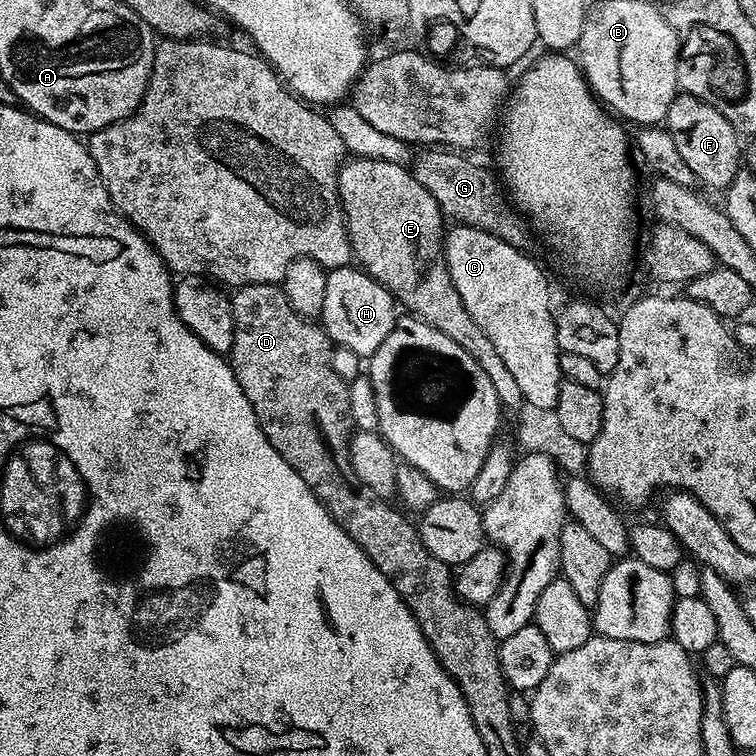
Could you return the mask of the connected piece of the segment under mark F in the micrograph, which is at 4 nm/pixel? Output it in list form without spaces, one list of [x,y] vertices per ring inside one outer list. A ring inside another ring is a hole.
[[[680,92],[674,98],[666,121],[668,133],[678,146],[678,154],[686,161],[686,166],[702,185],[708,188],[726,190],[734,182],[734,178],[742,170],[742,137],[740,133],[710,106],[710,102],[702,102],[702,98],[694,98],[688,92]]]

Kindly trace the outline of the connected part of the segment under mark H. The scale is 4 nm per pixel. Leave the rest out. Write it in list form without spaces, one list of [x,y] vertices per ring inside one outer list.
[[[359,266],[331,269],[326,275],[326,294],[323,295],[318,317],[324,333],[333,345],[341,344],[362,358],[370,358],[386,342],[386,334],[394,330],[398,319],[398,301],[388,289]]]

